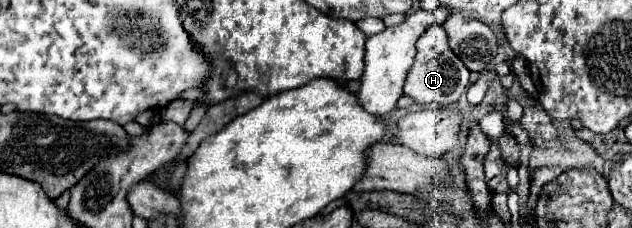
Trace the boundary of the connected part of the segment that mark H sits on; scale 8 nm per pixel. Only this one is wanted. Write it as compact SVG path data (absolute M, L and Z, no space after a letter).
M432 24L424 36L416 42L416 58L408 72L404 94L412 96L418 104L436 104L440 108L456 102L468 88L470 70L460 62L460 58L448 48L448 36L442 24Z

